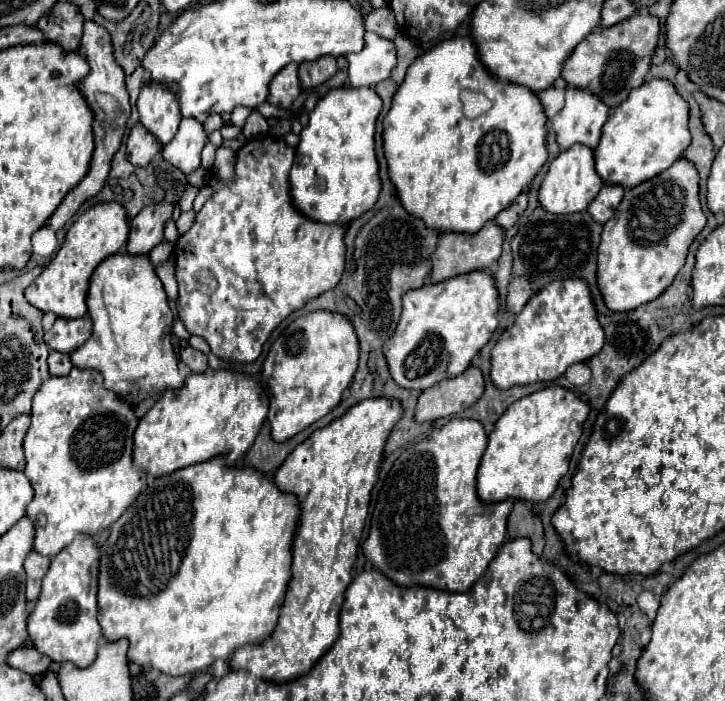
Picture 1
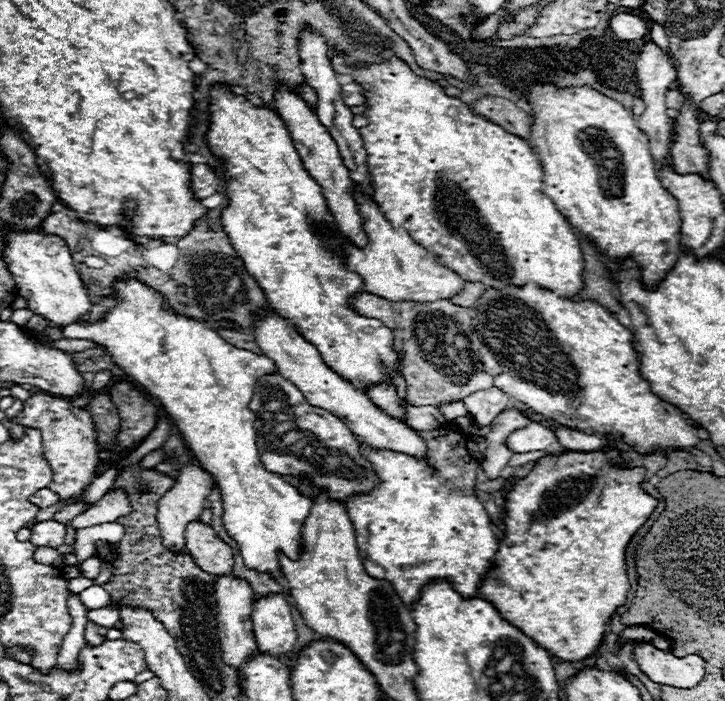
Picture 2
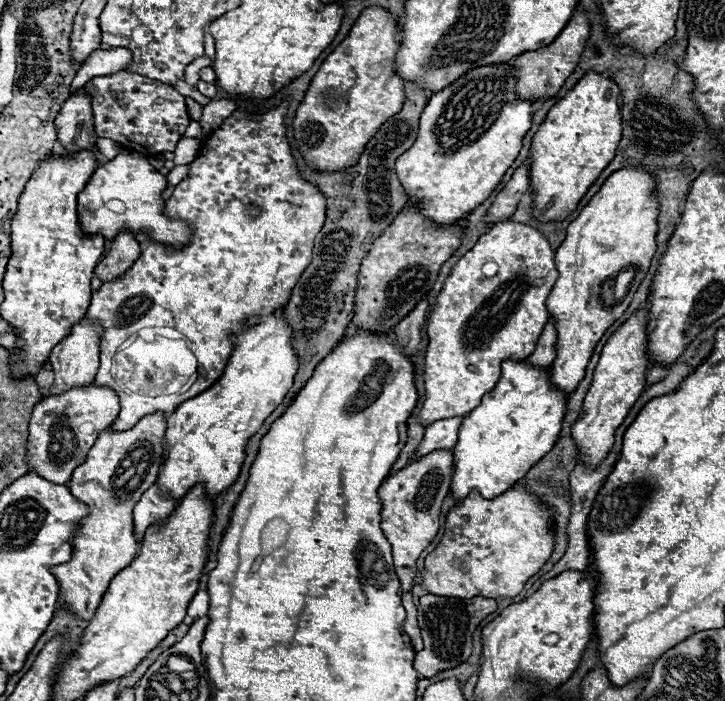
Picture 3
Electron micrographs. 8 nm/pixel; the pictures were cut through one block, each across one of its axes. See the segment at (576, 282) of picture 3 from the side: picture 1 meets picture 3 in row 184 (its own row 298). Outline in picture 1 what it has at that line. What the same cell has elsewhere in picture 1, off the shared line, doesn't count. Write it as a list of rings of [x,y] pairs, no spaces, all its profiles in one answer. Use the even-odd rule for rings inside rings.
[[[686,158],[656,178],[626,190],[616,214],[604,224],[598,244],[596,282],[612,312],[630,312],[658,298],[686,262],[688,246],[706,226],[698,198],[698,170]]]

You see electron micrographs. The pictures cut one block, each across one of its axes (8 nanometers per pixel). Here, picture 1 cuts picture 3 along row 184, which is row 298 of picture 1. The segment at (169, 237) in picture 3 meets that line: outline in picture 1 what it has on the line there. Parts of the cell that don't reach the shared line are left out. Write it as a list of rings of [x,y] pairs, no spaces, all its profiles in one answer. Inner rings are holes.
[[[118,252],[106,258],[90,278],[86,306],[88,306],[88,316],[92,320],[92,334],[82,346],[78,346],[70,354],[70,360],[76,368],[98,370],[104,378],[104,386],[114,394],[118,394],[118,398],[122,398],[130,406],[136,406],[150,396],[160,396],[166,390],[178,390],[184,386],[184,376],[180,374],[178,368],[180,358],[172,346],[174,314],[168,306],[166,292],[148,256],[132,256]]]

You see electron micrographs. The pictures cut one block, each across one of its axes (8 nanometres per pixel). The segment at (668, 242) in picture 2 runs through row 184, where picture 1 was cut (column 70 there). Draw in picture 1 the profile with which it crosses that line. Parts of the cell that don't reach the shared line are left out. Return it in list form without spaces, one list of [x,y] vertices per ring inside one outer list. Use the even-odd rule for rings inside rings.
[[[78,534],[60,554],[56,554],[50,562],[50,570],[44,576],[42,592],[36,602],[34,612],[28,616],[28,636],[34,648],[48,656],[52,662],[72,662],[76,668],[86,668],[94,662],[100,638],[100,624],[96,622],[96,574],[98,574],[98,556],[100,548],[96,546],[94,538],[86,534]]]

